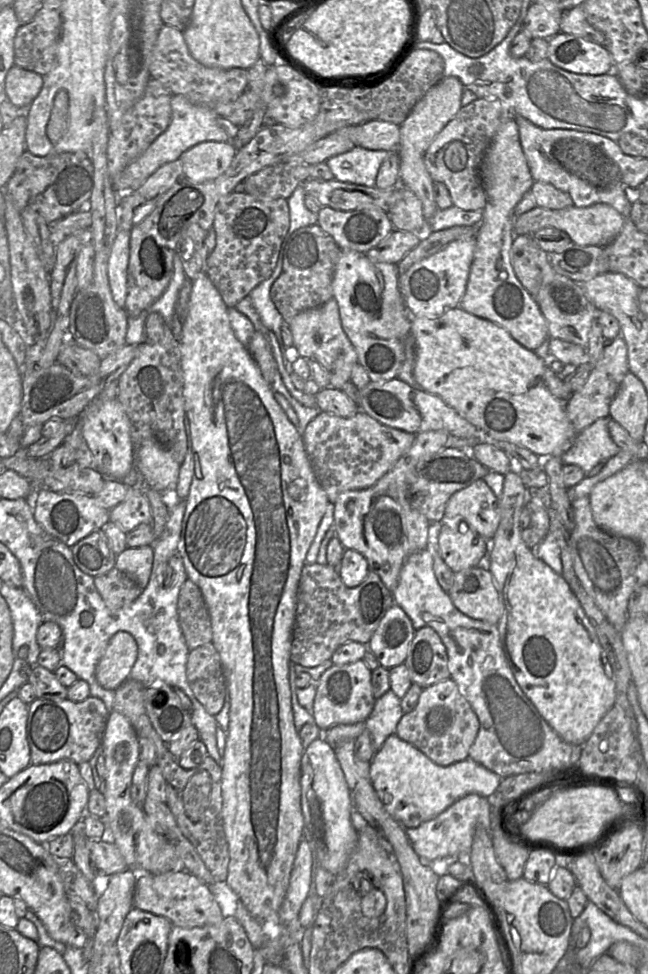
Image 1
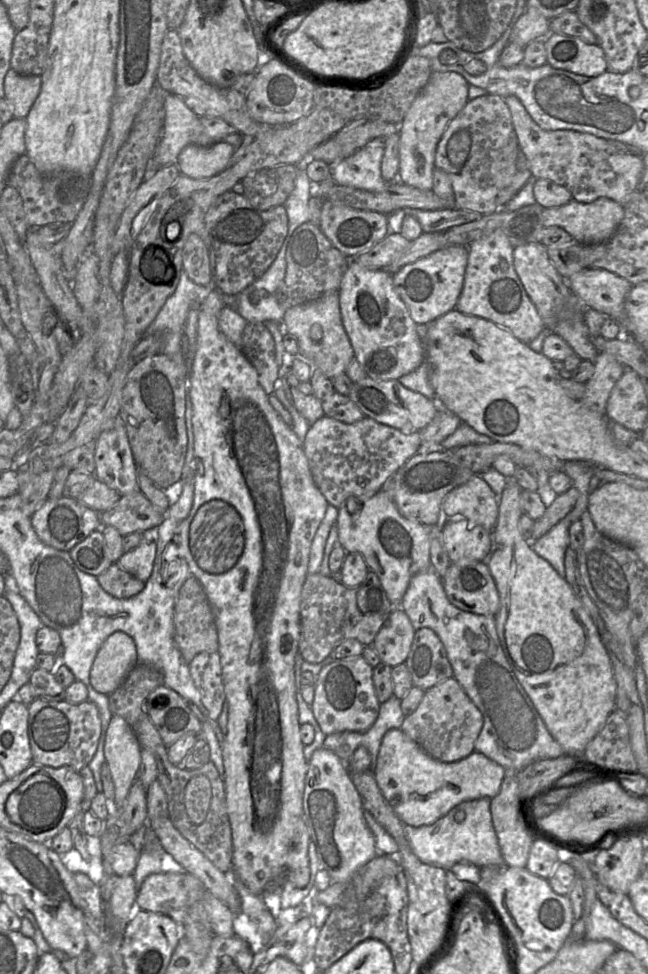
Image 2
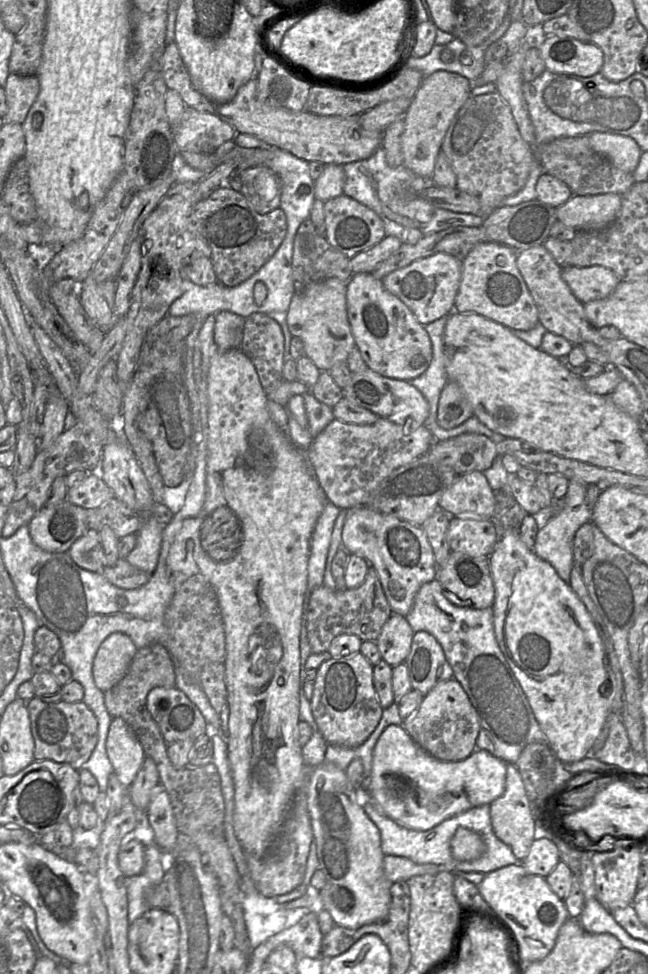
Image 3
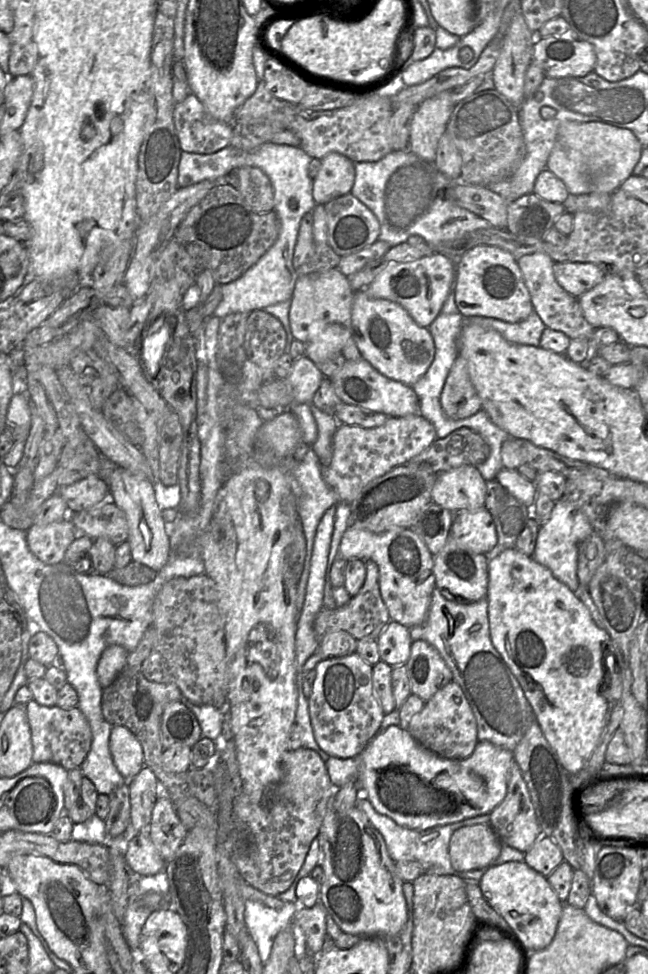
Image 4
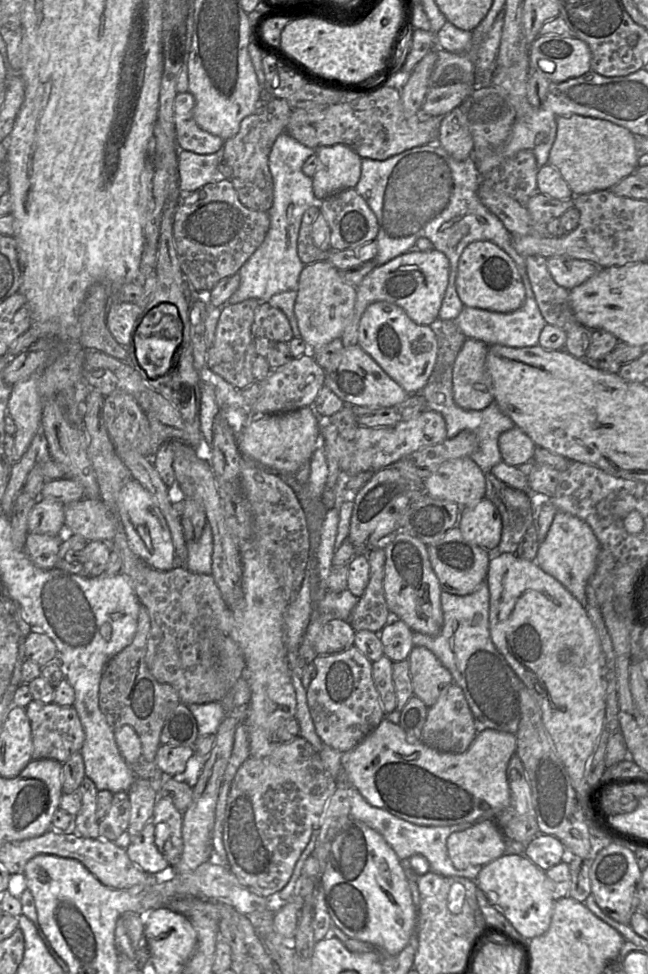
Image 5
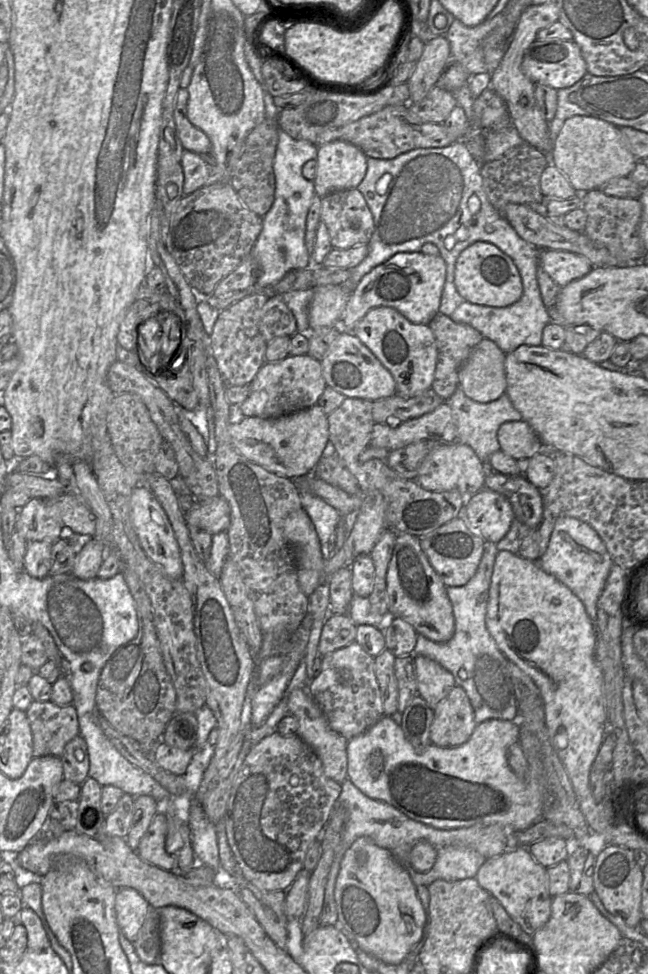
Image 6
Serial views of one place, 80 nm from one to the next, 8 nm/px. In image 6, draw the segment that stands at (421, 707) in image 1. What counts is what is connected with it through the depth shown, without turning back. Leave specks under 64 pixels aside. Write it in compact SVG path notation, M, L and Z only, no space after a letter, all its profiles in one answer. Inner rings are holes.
M458 685L433 709L431 745L457 747L467 742L476 727L470 700Z

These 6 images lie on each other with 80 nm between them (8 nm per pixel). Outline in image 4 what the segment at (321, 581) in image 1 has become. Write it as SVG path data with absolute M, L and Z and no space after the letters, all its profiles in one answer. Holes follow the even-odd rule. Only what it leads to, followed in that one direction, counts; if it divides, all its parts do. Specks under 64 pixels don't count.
M372 561L366 562L366 578L359 592L352 596L345 605L334 609L322 608L314 621L314 632L318 641L336 631L346 631L357 641L361 639L377 640L380 633L390 621L388 609L382 599L379 586L379 568Z

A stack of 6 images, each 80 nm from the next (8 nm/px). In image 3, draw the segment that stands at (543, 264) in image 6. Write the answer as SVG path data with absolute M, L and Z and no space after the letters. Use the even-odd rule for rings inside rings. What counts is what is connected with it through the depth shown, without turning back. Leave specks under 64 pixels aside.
M604 266L561 267L561 275L574 296L583 304L608 297L620 282L620 278Z

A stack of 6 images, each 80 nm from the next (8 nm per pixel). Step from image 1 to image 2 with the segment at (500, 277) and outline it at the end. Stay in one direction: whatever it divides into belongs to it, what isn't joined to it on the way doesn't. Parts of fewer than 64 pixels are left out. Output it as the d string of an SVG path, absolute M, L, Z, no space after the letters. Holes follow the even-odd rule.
M500 229L471 243L468 247L464 284L456 309L492 321L528 344L545 329L545 325L515 271L513 253L513 245Z

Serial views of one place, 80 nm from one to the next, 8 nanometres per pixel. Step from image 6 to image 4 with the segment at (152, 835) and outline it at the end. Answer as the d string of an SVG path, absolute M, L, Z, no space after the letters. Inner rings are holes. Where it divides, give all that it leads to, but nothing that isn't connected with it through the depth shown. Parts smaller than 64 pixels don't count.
M140 831L127 842L124 858L132 875L154 875L166 867L147 831Z

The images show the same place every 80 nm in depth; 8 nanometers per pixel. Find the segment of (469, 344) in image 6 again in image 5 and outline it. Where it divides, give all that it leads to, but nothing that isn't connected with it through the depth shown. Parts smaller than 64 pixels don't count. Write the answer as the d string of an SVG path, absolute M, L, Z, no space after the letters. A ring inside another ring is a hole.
M437 318L430 324L436 335L438 354L436 361L436 375L441 375L452 369L458 353L467 337L460 331L454 320L441 320Z

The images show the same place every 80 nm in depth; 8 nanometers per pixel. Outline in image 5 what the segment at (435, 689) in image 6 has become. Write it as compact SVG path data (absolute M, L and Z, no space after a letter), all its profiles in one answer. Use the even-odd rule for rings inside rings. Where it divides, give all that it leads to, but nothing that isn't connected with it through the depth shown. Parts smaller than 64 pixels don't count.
M414 646L408 657L409 672L413 686L413 695L420 698L427 707L433 706L441 692L453 683L450 671L438 658L424 647Z

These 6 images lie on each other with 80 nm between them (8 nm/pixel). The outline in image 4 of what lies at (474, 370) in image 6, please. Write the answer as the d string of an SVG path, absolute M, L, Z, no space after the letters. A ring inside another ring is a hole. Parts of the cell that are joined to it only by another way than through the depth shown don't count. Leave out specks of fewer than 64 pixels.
M459 354L445 381L440 404L444 414L454 420L470 417L482 409L469 376L467 360Z

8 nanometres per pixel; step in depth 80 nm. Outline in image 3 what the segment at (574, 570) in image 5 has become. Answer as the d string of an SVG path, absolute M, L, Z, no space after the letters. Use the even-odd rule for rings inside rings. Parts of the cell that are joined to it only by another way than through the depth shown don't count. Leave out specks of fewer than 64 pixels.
M578 479L569 480L569 488L566 495L560 499L558 510L553 515L543 516L540 512L537 516L539 531L533 547L533 552L541 559L549 562L557 574L569 583L571 570L574 565L573 541L577 530L585 523L592 522L592 510L587 504L587 487L591 483Z

